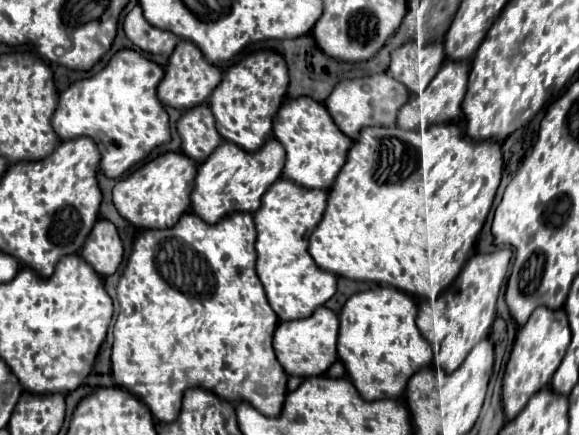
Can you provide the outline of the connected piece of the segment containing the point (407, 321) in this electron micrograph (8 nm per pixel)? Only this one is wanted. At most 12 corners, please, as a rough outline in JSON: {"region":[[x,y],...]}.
{"region":[[376,285],[338,313],[338,357],[366,401],[432,363],[416,301]]}

